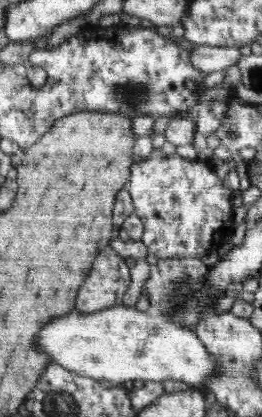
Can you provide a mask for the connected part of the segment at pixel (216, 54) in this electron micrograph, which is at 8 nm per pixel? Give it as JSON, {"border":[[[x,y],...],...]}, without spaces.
{"border":[[[195,45],[190,51],[195,68],[203,72],[224,71],[227,67],[238,62],[243,56],[239,47],[212,47],[209,45]]]}

